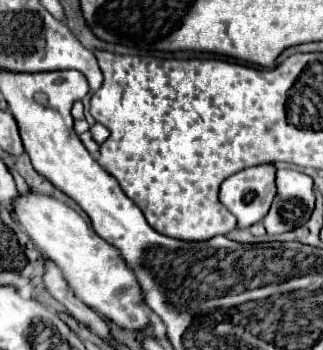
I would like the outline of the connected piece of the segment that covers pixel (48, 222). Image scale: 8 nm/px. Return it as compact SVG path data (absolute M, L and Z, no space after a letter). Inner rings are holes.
M29 189L27 195L17 195L13 201L15 217L25 233L33 239L37 249L49 257L63 273L65 281L73 293L91 309L111 319L123 329L143 331L149 323L149 317L143 307L143 293L135 281L131 269L123 265L119 251L107 245L75 209L63 201Z

